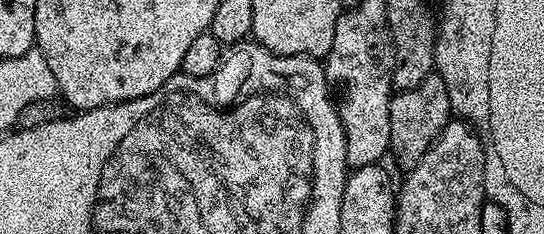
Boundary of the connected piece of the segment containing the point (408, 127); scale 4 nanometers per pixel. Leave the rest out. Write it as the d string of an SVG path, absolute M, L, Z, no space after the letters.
M438 74L426 76L417 86L404 92L396 91L391 98L389 110L389 134L391 135L390 155L395 155L397 163L403 170L410 170L425 158L425 154L435 144L436 138L445 130L445 126L453 119L449 90L445 90L445 82Z

